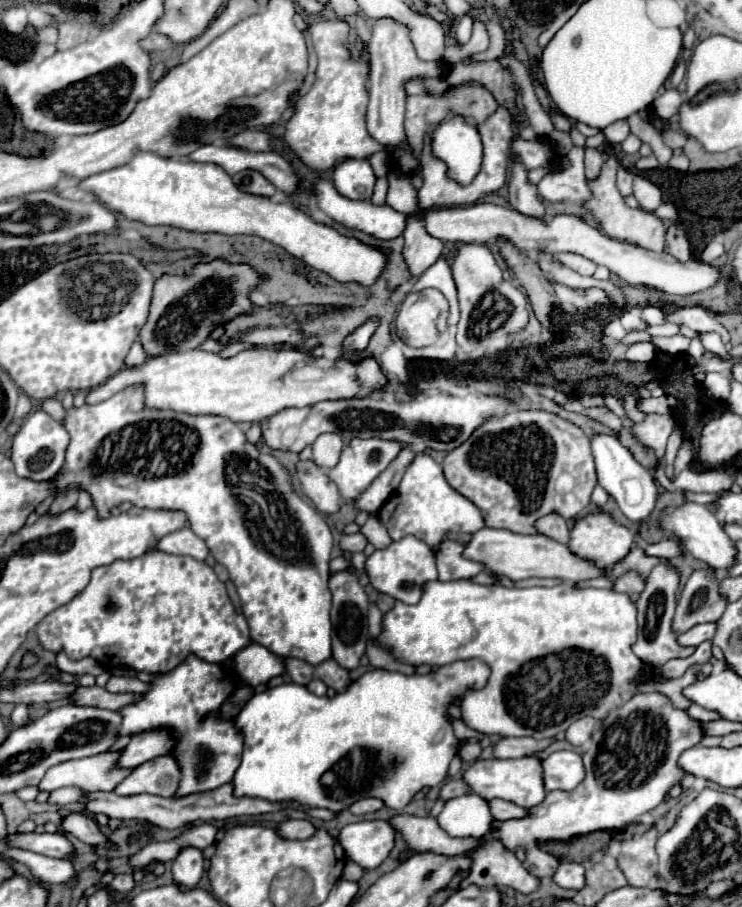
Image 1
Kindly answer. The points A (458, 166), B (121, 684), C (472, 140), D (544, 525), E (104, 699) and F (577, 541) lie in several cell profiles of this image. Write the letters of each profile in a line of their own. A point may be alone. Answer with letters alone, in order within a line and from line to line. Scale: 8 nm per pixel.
A C
B
D
E
F

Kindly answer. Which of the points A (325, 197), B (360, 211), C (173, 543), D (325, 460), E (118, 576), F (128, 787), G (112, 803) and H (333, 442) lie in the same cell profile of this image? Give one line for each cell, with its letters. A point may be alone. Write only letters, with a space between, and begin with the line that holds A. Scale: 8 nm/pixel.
A B
C
D H
E
F
G

